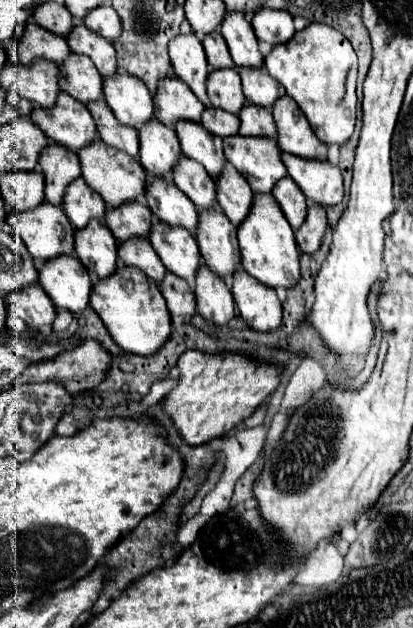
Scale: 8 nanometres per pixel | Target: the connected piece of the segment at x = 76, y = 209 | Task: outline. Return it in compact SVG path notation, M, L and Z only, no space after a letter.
M82 178L74 180L70 190L66 190L62 210L78 230L86 228L90 220L104 222L106 218L106 202L90 186L86 186Z

